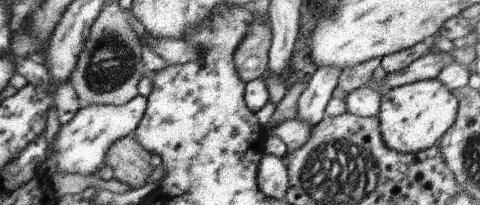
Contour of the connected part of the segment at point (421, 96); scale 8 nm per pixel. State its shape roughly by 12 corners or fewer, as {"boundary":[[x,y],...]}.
{"boundary":[[436,78],[380,96],[379,130],[396,153],[438,144],[458,100]]}

